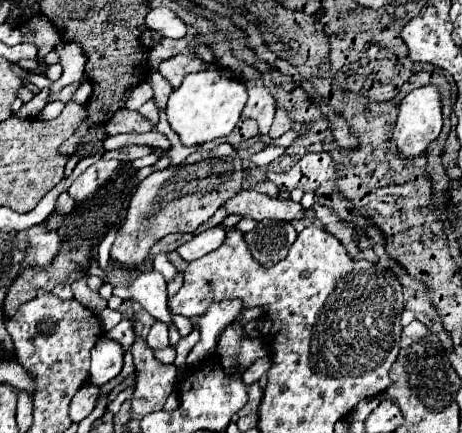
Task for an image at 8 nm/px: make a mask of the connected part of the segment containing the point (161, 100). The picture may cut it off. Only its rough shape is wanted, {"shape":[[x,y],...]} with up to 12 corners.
{"shape":[[151,73],[147,83],[153,87],[153,101],[165,109],[171,95],[171,85]]}

